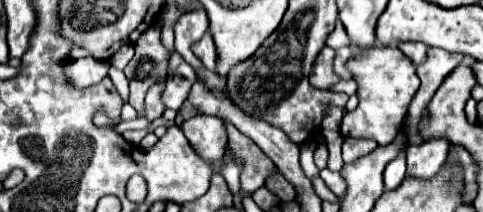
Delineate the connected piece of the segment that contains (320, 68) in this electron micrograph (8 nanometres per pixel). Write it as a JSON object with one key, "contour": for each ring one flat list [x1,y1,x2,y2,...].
{"contour":[[323,48,319,52,319,56,315,58,315,66,311,70,311,78,309,78,311,86,327,90,329,86,339,82,339,76,333,72,333,58,335,58,335,52,331,48]]}

